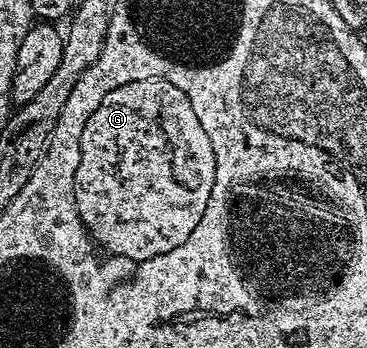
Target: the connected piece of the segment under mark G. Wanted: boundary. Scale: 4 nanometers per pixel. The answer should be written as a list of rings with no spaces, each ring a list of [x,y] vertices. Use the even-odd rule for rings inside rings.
[[[153,74],[151,77],[140,77],[136,80],[128,79],[125,84],[109,88],[99,98],[99,102],[95,104],[95,108],[89,112],[89,116],[85,118],[85,122],[81,126],[81,132],[79,132],[79,138],[77,138],[77,164],[75,164],[73,178],[71,178],[75,208],[77,208],[77,212],[79,212],[79,216],[83,221],[87,223],[95,223],[96,226],[96,218],[101,218],[97,222],[97,226],[101,230],[116,228],[117,222],[113,219],[116,214],[129,214],[129,223],[125,226],[125,242],[129,246],[134,246],[134,248],[129,248],[136,251],[139,256],[155,256],[157,252],[175,248],[175,244],[179,244],[189,234],[189,230],[193,226],[197,230],[197,226],[201,226],[205,216],[207,216],[209,206],[205,206],[205,202],[209,202],[209,182],[213,182],[213,154],[210,153],[209,142],[205,142],[205,134],[201,134],[201,130],[197,130],[197,134],[193,134],[193,126],[197,126],[197,122],[193,122],[194,110],[189,110],[189,107],[191,106],[185,106],[185,102],[181,102],[181,90],[173,90],[173,86],[161,82],[160,76]],[[113,174],[117,174],[117,178],[121,180],[119,186],[103,186],[103,176],[113,180]]]

